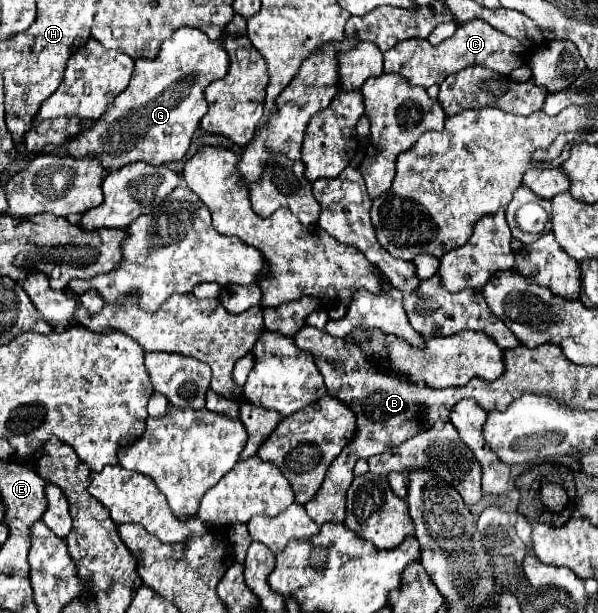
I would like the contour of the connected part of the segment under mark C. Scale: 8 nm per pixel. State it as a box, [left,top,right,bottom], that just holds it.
[385,19,531,89]

